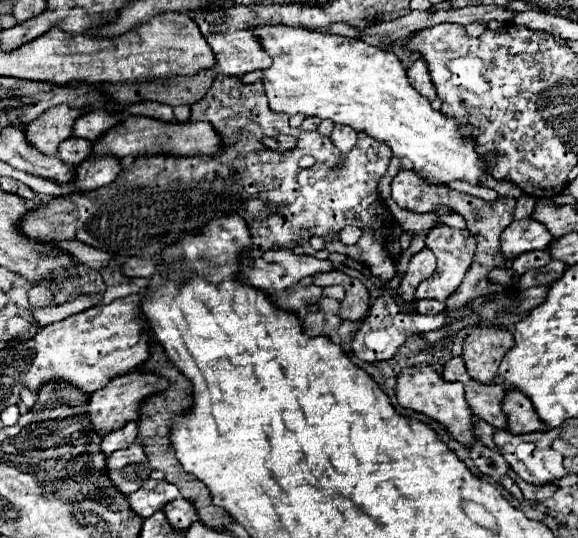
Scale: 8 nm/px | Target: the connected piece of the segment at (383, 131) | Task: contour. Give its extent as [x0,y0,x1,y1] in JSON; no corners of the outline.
[252,25,496,185]

